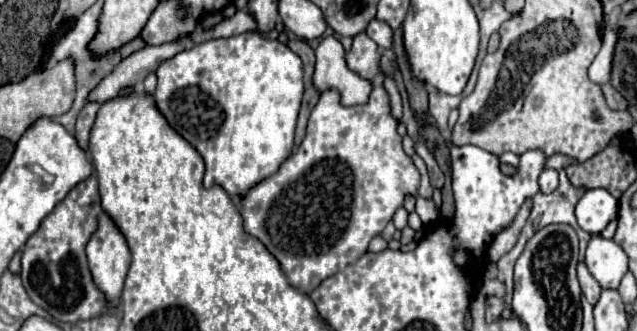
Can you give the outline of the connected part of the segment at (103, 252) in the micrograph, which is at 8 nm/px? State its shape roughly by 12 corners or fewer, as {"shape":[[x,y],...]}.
{"shape":[[105,211],[85,253],[97,287],[119,305],[131,253]]}

